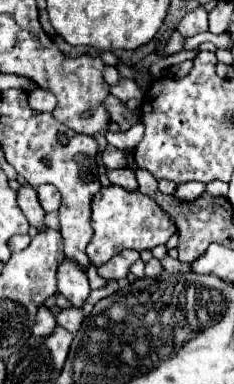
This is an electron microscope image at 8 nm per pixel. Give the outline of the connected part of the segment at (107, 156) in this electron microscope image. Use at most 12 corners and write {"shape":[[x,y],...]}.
{"shape":[[107,146],[101,158],[111,170],[127,166],[125,152]]}

